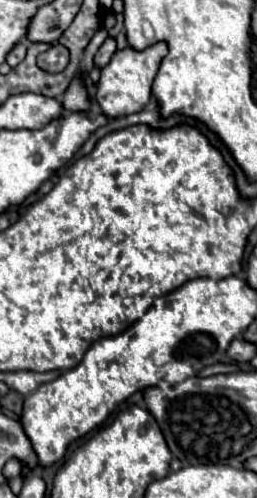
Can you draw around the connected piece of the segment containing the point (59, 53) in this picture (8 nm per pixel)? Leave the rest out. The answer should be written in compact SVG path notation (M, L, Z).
M54 44L50 50L38 56L38 66L48 72L62 72L68 64L68 50L60 44Z

